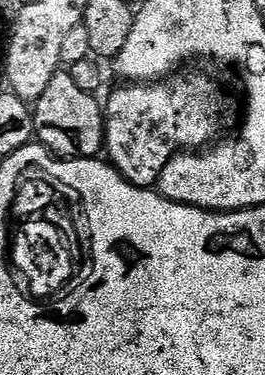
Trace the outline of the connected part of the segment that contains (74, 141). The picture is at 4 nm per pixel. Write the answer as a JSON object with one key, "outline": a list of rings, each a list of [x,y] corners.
{"outline":[[[60,73],[49,81],[45,93],[33,104],[35,139],[60,159],[93,159],[104,150],[105,111],[95,95],[78,88],[70,73]]]}

